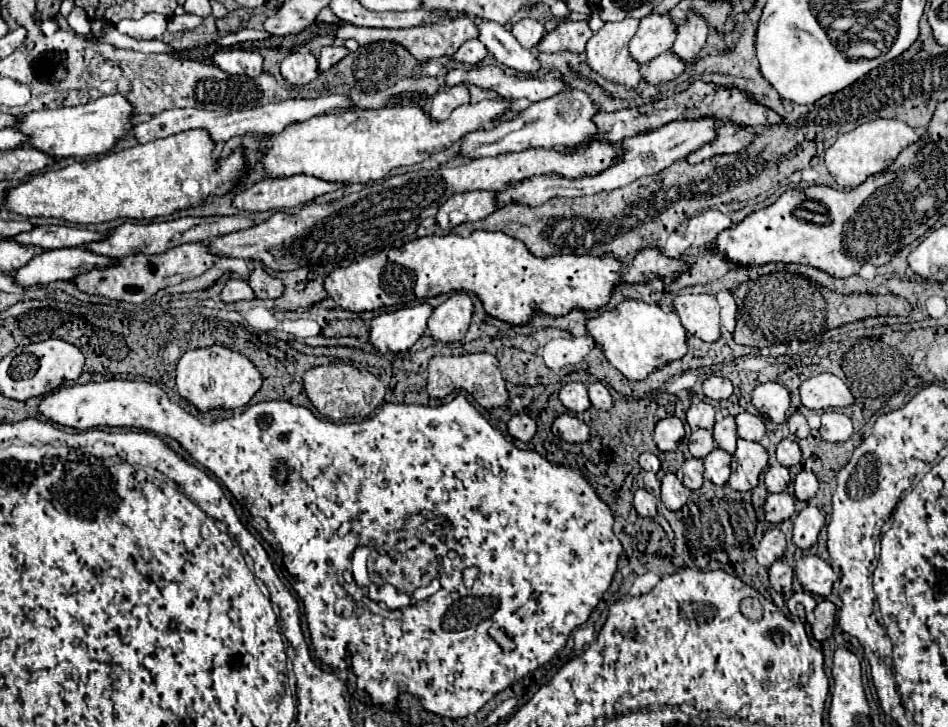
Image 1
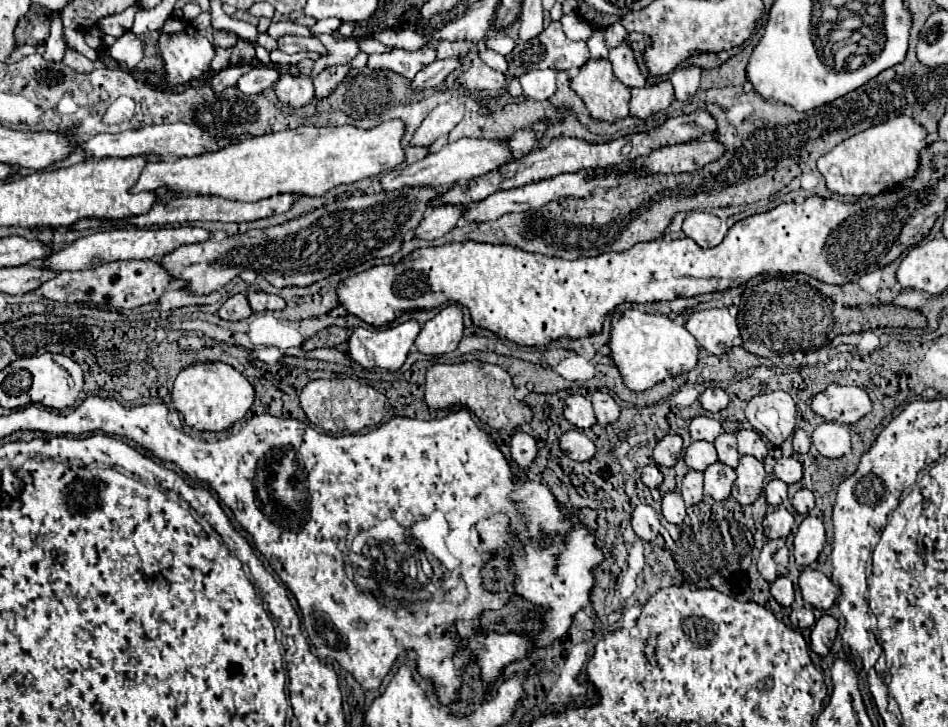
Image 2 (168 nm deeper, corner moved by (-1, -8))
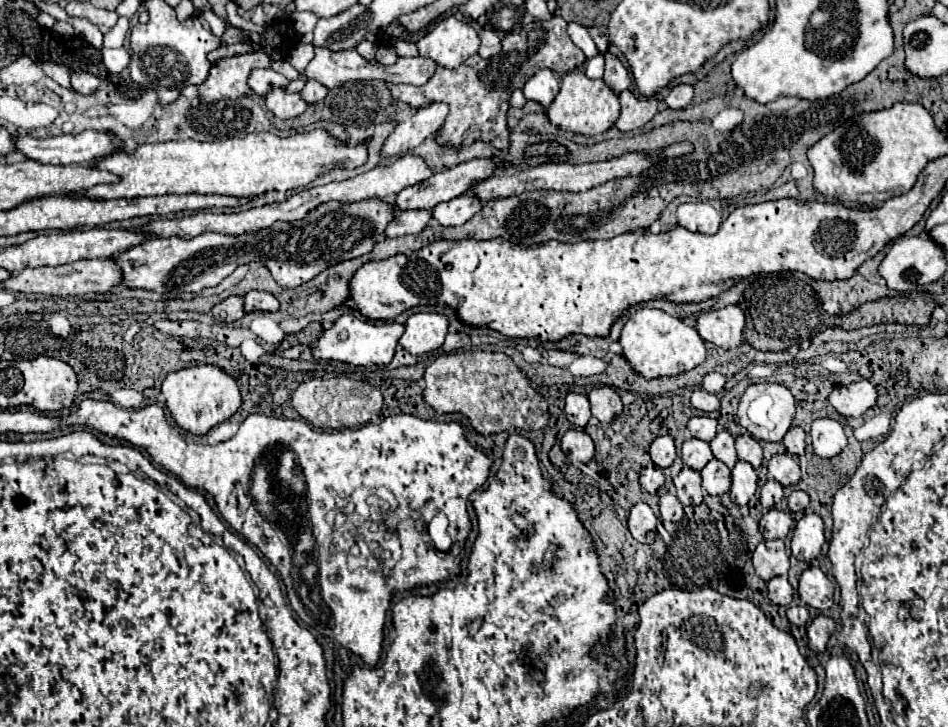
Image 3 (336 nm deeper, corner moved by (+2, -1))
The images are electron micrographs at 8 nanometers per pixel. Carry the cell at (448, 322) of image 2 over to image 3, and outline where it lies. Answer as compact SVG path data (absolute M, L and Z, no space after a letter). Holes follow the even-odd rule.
M414 313L404 325L406 331L398 343L412 355L436 351L448 333L448 319L438 313Z

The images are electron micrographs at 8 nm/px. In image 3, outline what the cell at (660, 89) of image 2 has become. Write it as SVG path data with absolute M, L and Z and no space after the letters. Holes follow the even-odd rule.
M622 91L618 99L620 99L620 105L622 105L622 113L616 121L616 129L622 131L622 133L636 131L636 129L644 127L658 111L656 99L636 97L632 91Z

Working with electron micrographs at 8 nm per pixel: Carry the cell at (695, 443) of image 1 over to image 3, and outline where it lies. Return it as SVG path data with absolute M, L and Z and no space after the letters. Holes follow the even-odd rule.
M698 439L684 441L684 445L682 445L682 461L688 467L700 471L712 459L714 459L714 455L712 455L712 449L710 449L710 445L706 441L698 441Z

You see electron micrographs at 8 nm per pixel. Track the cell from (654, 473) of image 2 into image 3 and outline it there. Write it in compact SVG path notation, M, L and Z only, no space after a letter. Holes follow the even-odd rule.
M648 465L648 467L644 467L644 469L640 471L640 487L642 487L646 493L654 495L662 485L664 485L664 473L662 473L660 467Z

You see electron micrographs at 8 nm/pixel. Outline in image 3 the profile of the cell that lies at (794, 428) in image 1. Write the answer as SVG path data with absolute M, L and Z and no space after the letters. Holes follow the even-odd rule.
M790 427L782 439L782 445L788 455L802 455L806 449L806 433L800 427Z

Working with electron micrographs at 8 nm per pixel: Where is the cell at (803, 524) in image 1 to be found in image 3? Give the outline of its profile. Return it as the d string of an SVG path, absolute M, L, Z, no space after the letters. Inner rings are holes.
M804 515L792 531L792 555L798 561L812 561L824 545L824 523L818 515Z

